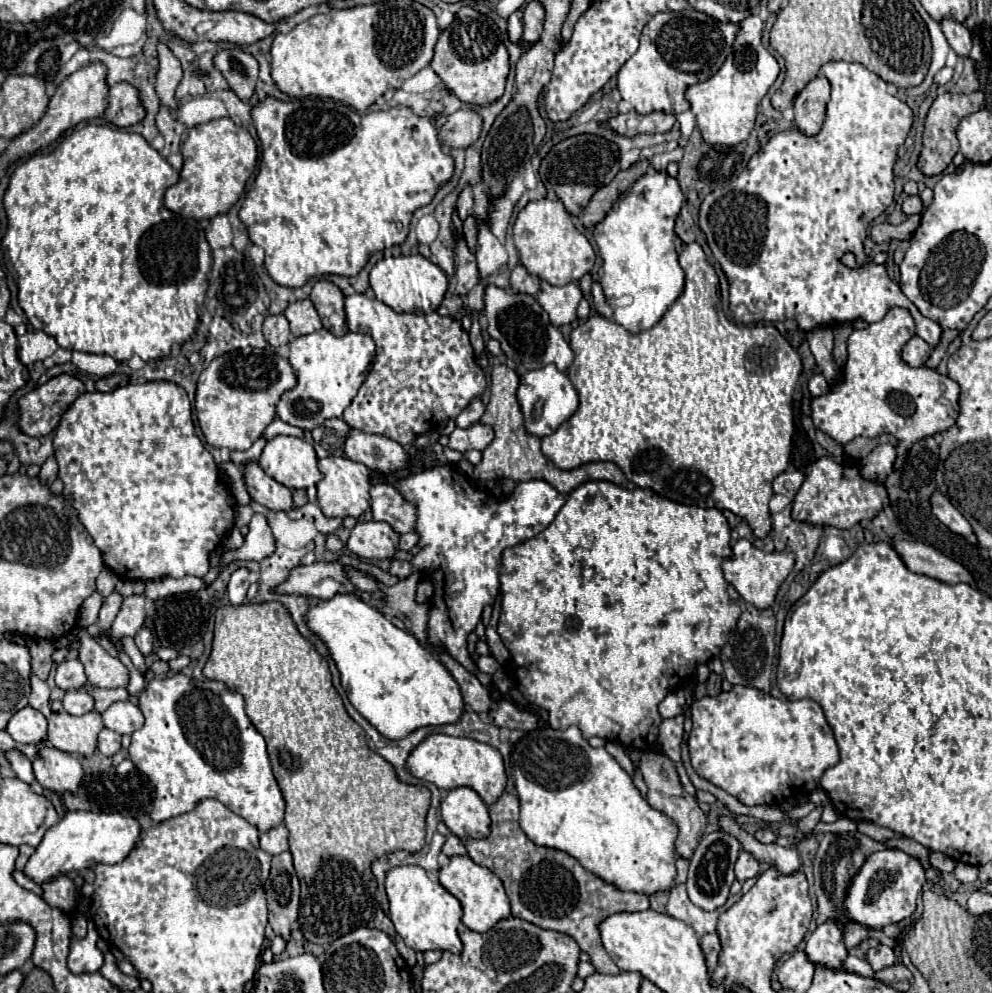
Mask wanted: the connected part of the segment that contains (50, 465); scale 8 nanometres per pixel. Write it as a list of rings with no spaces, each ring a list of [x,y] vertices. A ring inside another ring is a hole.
[[[51,456],[51,458],[47,458],[47,462],[41,466],[39,480],[41,480],[41,484],[47,484],[47,486],[49,486],[55,478],[57,478],[57,462],[55,462],[55,458]]]

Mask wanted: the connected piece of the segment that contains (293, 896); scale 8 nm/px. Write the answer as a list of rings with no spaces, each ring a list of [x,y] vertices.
[[[291,852],[273,856],[265,892],[269,906],[269,924],[275,932],[283,934],[285,940],[289,940],[291,922],[295,922],[299,914],[299,878],[293,870]]]

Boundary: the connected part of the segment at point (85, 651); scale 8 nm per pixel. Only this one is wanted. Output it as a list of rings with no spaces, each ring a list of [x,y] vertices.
[[[78,625],[77,635],[81,638],[79,660],[85,666],[89,684],[97,688],[125,688],[129,684],[129,670],[123,666],[123,662],[107,654],[95,638],[87,636],[82,625]]]

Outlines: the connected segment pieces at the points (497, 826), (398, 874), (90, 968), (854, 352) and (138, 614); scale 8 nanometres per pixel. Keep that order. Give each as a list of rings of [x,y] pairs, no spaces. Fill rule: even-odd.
[[[503,794],[495,804],[489,806],[491,814],[491,834],[481,840],[467,840],[467,856],[493,870],[511,900],[511,916],[527,920],[531,924],[537,924],[541,928],[557,930],[567,936],[571,936],[583,952],[591,956],[591,964],[601,974],[619,974],[621,970],[617,964],[609,958],[601,944],[601,936],[597,930],[597,924],[615,914],[615,912],[639,912],[649,908],[649,898],[641,892],[625,892],[619,890],[615,884],[609,884],[601,880],[597,874],[585,870],[573,856],[561,850],[543,848],[531,842],[525,832],[519,826],[519,800],[513,794]],[[501,856],[505,858],[503,870],[497,870],[493,860]],[[521,882],[523,882],[523,898],[521,898]]]
[[[397,866],[387,872],[385,880],[387,896],[389,896],[389,916],[397,934],[405,940],[405,944],[413,950],[441,950],[461,954],[463,944],[457,936],[457,928],[461,924],[461,904],[449,894],[439,882],[429,880],[427,872],[421,866]]]
[[[91,922],[91,924],[89,924],[89,932],[87,932],[87,936],[85,936],[83,940],[73,940],[73,942],[71,942],[69,956],[67,956],[67,968],[69,968],[73,974],[97,972],[97,970],[101,968],[101,964],[103,964],[103,954],[101,954],[101,952],[97,950],[97,946],[95,946],[97,938],[99,938],[99,934],[97,934],[97,930],[95,930],[95,924]]]
[[[897,306],[889,308],[883,320],[869,324],[863,330],[853,330],[853,334],[847,340],[849,356],[841,370],[841,378],[829,386],[827,394],[813,398],[813,404],[811,404],[813,424],[841,446],[851,442],[855,436],[869,436],[869,438],[877,438],[881,434],[895,436],[897,440],[897,446],[895,446],[897,458],[893,464],[895,468],[901,468],[905,460],[905,452],[909,452],[909,448],[917,440],[951,428],[959,414],[959,384],[955,380],[927,366],[913,368],[901,360],[899,350],[897,352],[893,350],[893,348],[903,348],[913,334],[915,334],[915,322],[911,312],[907,308],[897,308]]]
[[[129,596],[123,600],[121,612],[117,614],[113,626],[109,628],[109,640],[115,644],[117,650],[121,650],[121,640],[125,636],[135,636],[137,630],[145,622],[145,598],[143,596]]]

